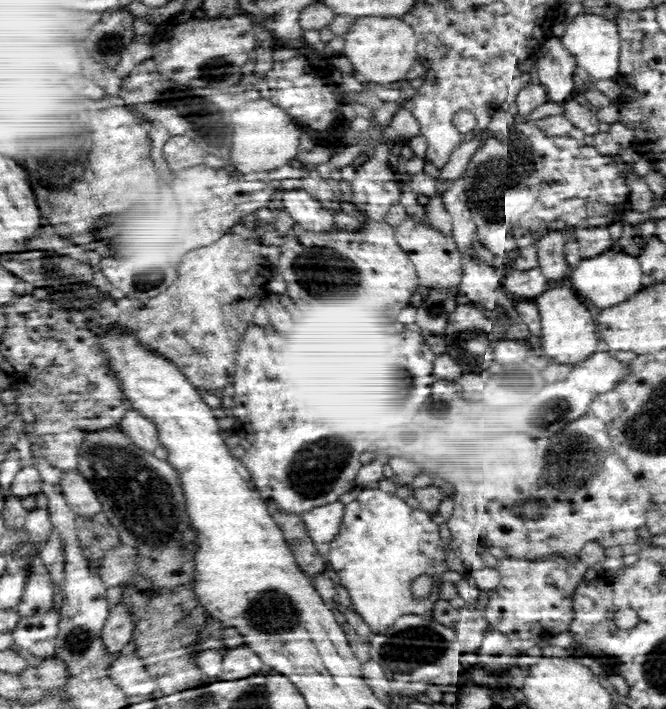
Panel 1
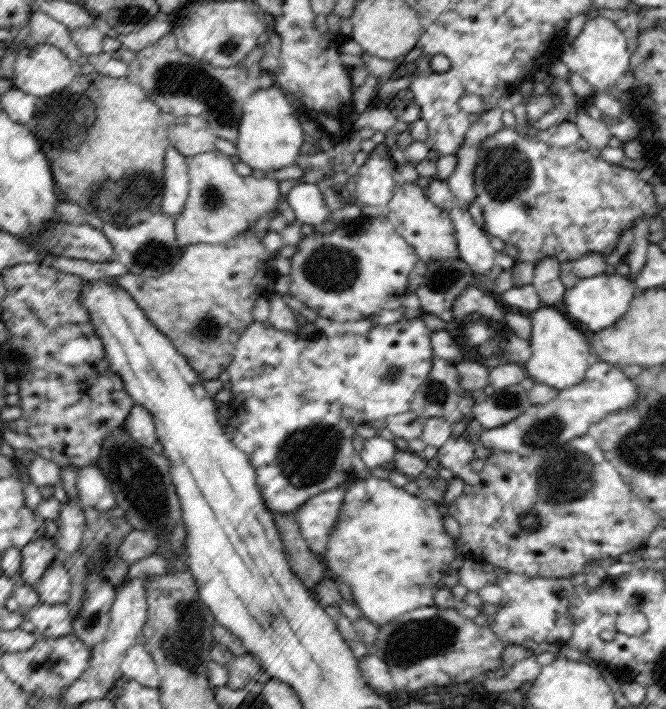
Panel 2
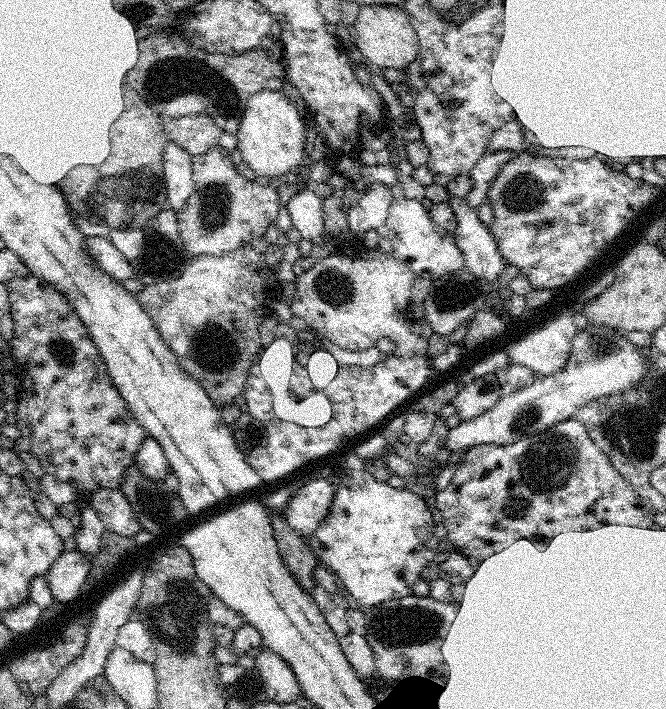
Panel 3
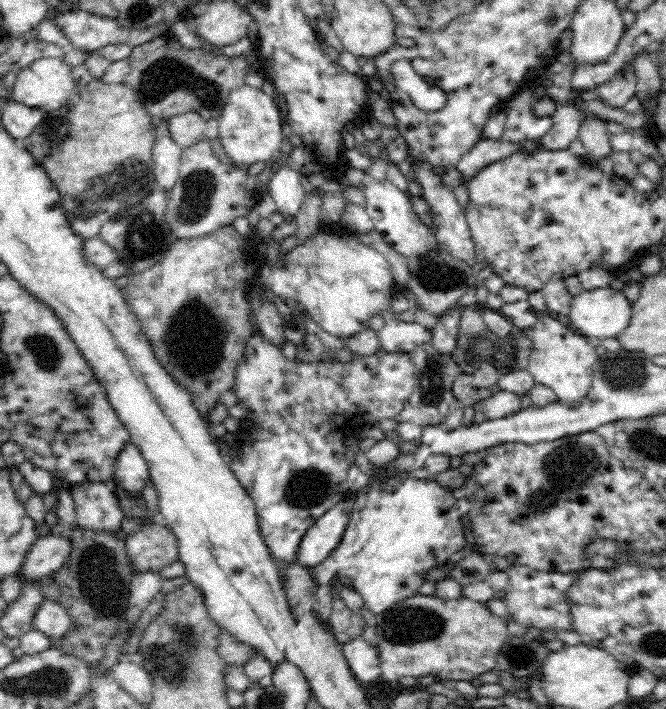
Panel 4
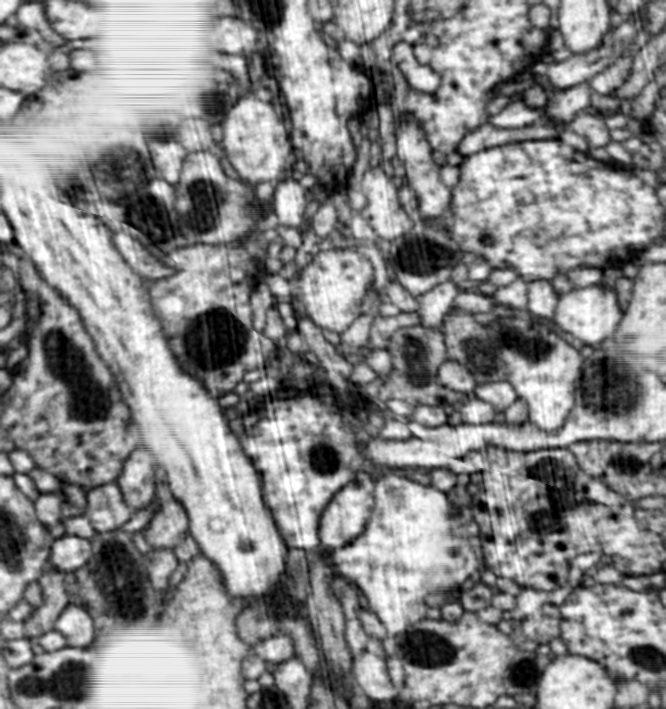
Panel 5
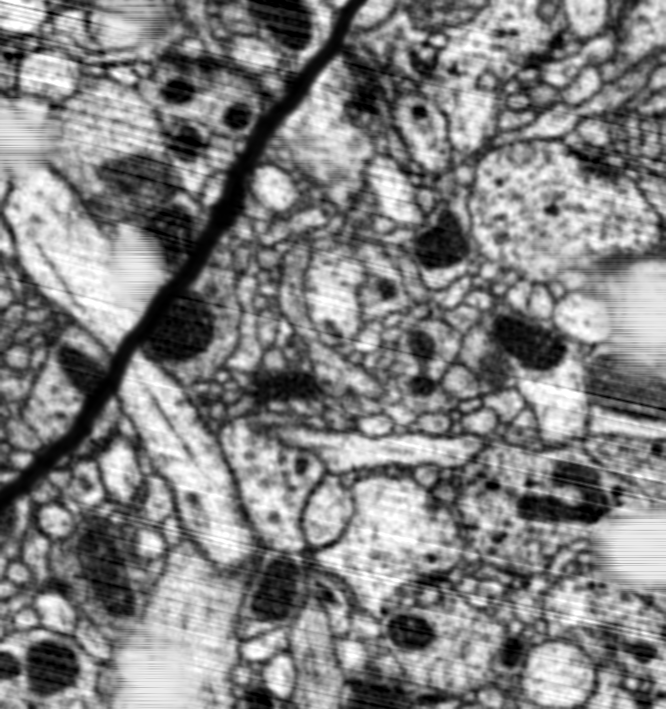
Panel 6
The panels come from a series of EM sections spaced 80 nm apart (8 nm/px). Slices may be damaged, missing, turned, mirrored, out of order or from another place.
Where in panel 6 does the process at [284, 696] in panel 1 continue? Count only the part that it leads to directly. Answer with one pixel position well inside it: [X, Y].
[279, 675]

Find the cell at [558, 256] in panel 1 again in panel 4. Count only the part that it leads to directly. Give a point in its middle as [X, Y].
[558, 300]

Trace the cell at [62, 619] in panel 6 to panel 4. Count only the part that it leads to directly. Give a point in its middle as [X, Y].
[52, 621]

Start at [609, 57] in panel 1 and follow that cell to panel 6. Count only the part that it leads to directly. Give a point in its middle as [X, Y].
[586, 0]

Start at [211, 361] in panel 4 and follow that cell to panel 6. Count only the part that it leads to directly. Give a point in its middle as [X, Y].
[184, 304]

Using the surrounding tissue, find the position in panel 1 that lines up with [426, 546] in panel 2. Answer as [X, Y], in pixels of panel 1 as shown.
[422, 556]

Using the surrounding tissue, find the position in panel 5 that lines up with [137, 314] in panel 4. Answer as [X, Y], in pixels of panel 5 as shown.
[162, 311]

